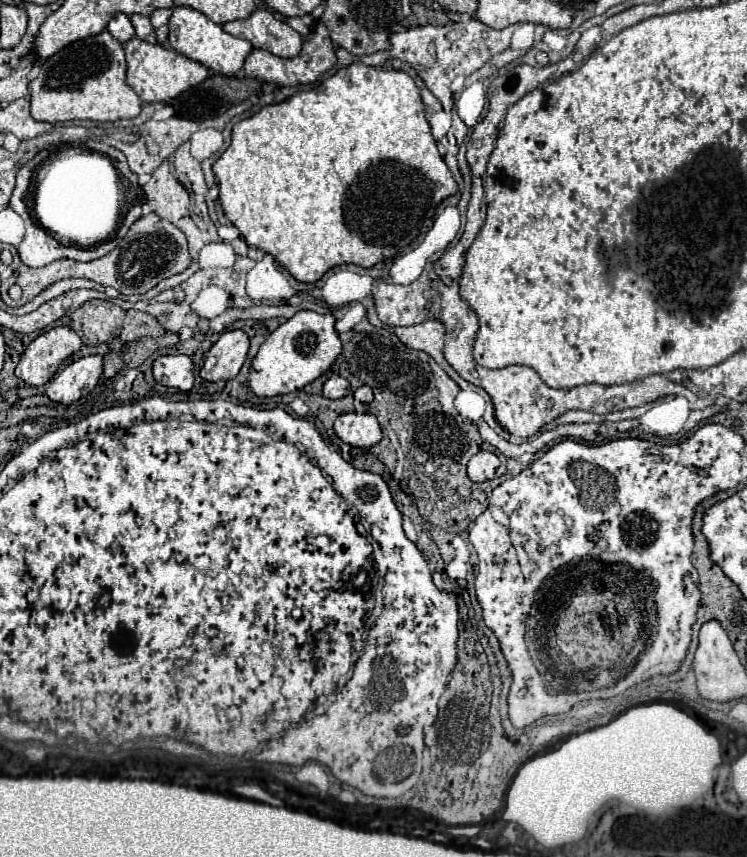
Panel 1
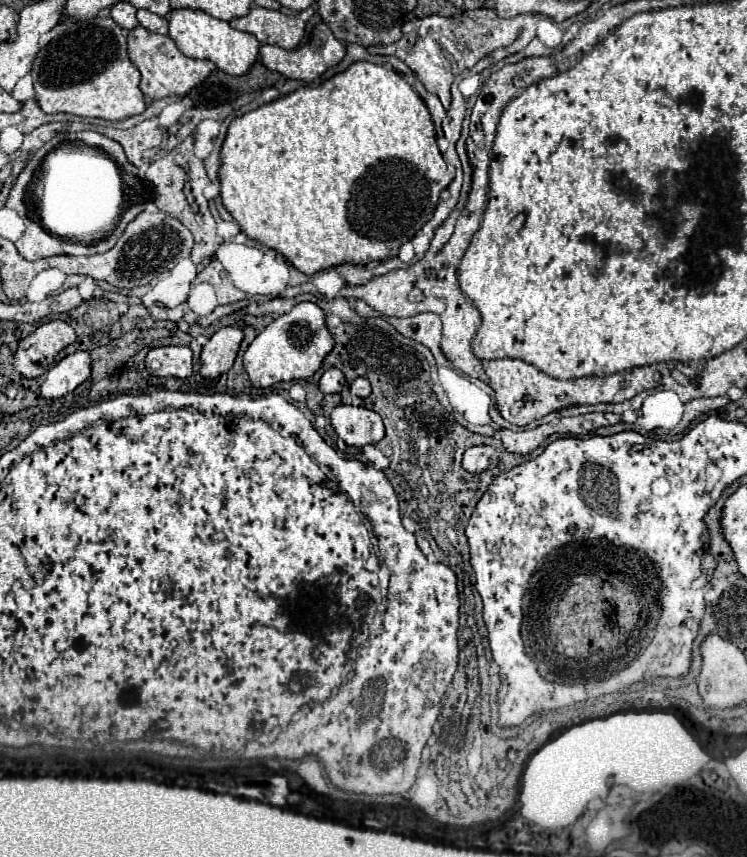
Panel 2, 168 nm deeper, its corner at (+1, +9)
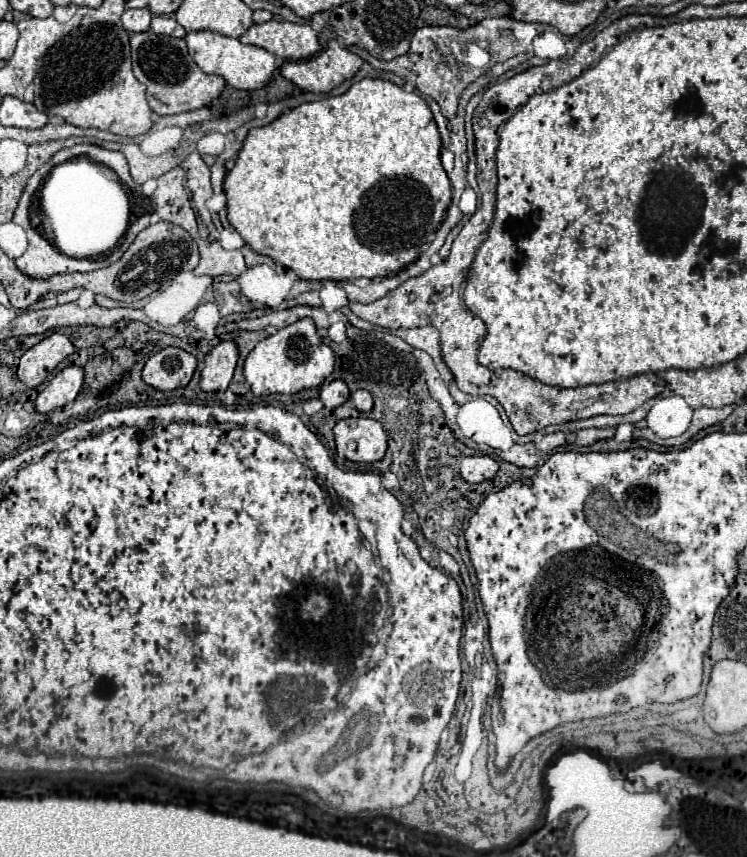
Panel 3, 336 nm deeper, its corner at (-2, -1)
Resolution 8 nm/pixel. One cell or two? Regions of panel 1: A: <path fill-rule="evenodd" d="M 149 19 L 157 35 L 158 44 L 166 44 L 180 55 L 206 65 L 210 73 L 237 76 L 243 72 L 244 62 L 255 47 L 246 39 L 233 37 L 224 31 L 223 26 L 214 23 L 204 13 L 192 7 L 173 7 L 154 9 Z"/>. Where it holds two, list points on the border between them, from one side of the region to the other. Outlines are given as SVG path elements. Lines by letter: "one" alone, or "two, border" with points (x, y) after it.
A: two, border (173, 8), (167, 23), (167, 42)

